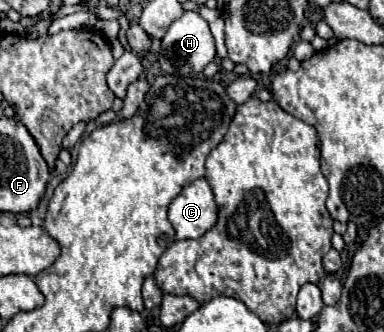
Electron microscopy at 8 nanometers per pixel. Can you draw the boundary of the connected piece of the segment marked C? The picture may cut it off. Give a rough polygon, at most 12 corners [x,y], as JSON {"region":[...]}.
{"region":[[207,179],[183,187],[169,205],[177,239],[199,239],[215,225]]}

